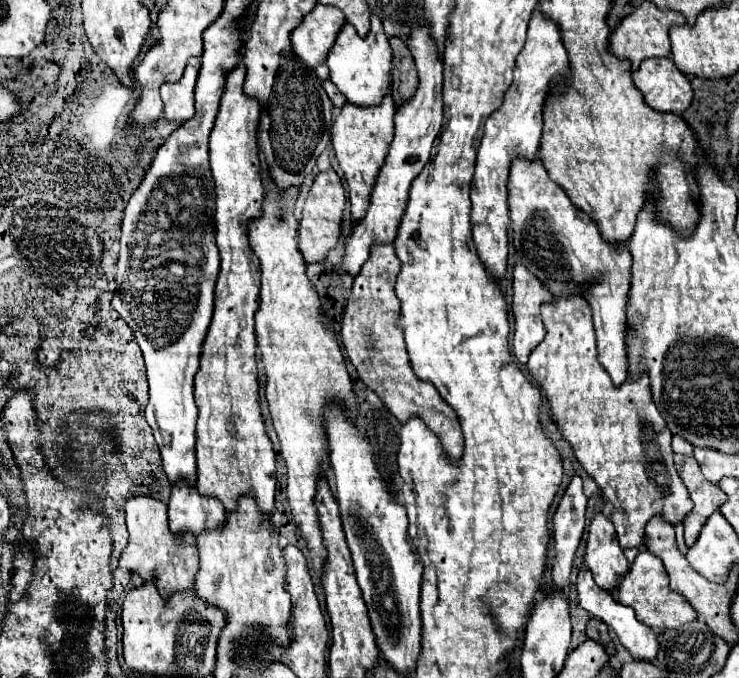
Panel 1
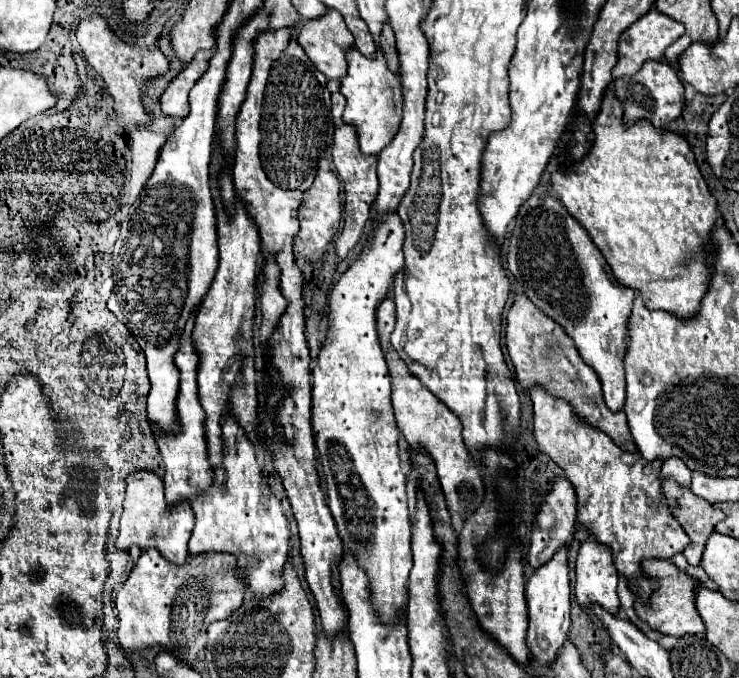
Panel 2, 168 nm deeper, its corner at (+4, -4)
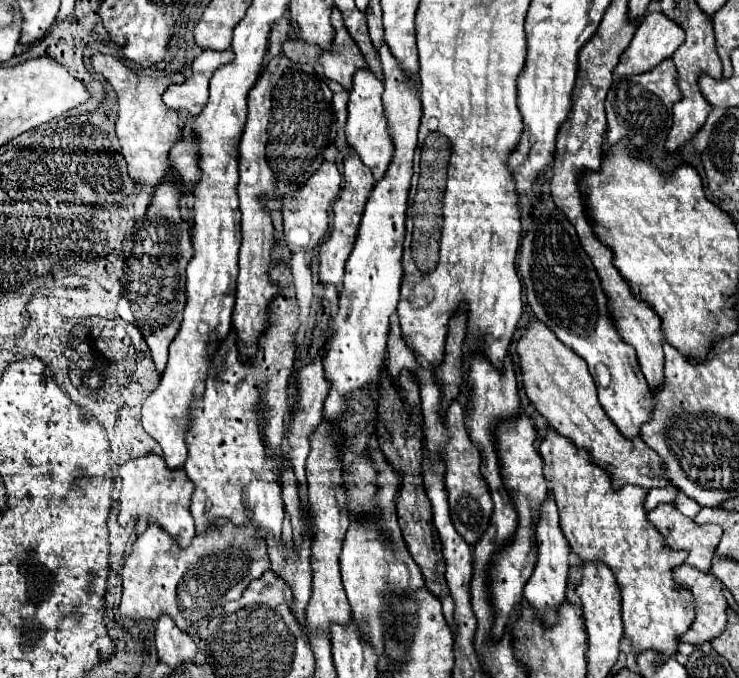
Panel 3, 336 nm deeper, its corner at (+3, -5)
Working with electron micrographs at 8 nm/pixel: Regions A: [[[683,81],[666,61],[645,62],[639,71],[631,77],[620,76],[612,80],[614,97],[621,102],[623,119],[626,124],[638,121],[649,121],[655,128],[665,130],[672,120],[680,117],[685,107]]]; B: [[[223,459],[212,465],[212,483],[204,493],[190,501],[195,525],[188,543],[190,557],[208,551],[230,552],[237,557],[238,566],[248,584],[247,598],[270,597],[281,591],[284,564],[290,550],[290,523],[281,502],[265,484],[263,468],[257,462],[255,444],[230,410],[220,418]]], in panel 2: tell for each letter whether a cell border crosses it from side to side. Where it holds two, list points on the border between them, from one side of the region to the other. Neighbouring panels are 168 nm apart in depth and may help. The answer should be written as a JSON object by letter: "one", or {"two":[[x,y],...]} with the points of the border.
{"A":"one","B":"one"}

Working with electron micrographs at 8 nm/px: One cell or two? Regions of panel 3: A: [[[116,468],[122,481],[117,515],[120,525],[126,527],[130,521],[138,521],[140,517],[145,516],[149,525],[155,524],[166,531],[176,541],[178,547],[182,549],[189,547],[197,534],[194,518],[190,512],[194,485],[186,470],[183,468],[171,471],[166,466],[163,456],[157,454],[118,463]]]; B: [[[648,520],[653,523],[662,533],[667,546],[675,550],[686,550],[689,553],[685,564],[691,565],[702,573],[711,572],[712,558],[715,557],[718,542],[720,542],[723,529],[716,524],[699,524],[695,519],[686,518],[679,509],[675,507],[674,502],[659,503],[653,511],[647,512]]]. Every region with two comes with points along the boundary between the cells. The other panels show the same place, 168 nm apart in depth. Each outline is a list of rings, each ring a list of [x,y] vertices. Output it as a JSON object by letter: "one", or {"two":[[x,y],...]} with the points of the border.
{"A":"one","B":"one"}

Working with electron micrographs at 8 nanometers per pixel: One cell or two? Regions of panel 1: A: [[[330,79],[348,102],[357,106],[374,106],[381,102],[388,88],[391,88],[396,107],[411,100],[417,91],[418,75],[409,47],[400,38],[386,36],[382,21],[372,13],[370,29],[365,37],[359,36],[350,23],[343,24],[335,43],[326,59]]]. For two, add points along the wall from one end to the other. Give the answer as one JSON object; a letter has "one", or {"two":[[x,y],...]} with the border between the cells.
{"A":{"two":[[389,39],[391,63],[391,87]]}}

